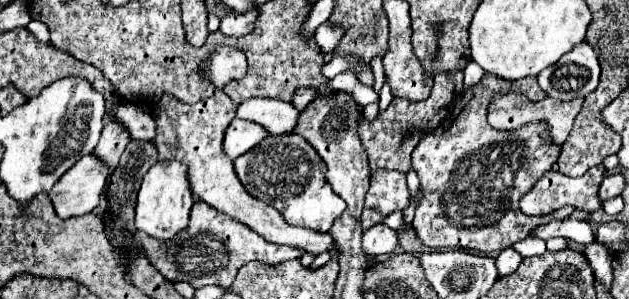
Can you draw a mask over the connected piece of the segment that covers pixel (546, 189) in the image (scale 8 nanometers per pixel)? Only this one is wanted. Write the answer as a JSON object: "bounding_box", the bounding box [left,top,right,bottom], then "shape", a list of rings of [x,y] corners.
{"bounding_box":[520,166,604,214],"shape":[[[594,166],[590,168],[584,176],[580,178],[572,178],[572,176],[564,176],[562,172],[554,172],[554,170],[548,170],[532,188],[532,192],[528,192],[522,200],[520,200],[520,210],[524,214],[550,214],[552,210],[558,210],[566,204],[572,204],[576,206],[578,210],[584,210],[588,214],[594,214],[594,212],[602,212],[602,200],[598,196],[598,186],[604,178],[604,166]]]}

